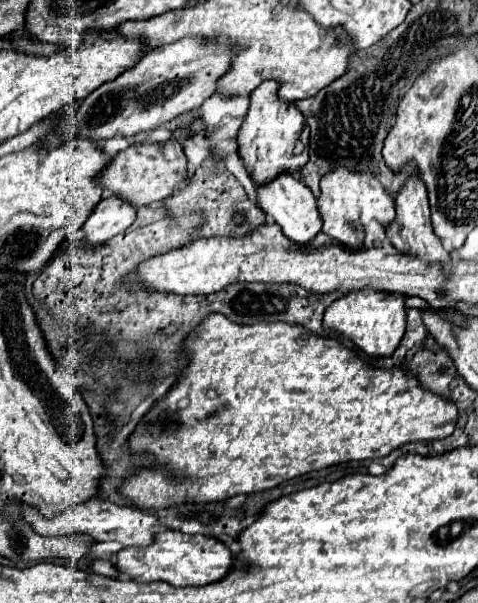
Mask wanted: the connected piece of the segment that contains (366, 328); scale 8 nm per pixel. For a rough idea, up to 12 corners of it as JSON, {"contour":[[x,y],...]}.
{"contour":[[370,287],[326,309],[322,325],[368,357],[390,357],[404,295]]}

